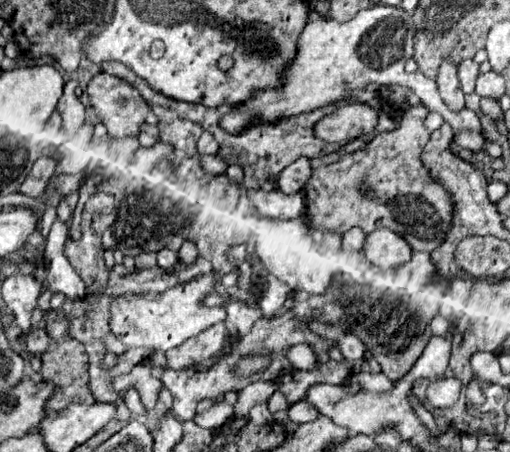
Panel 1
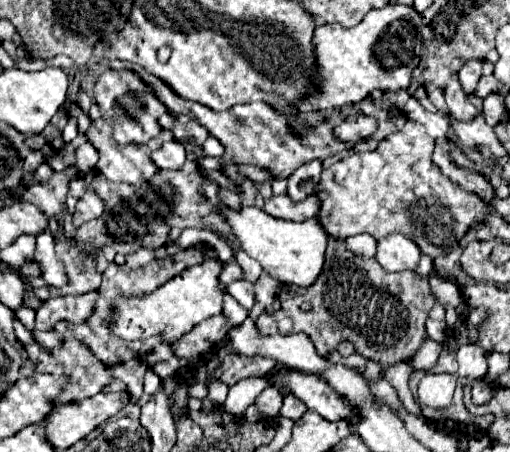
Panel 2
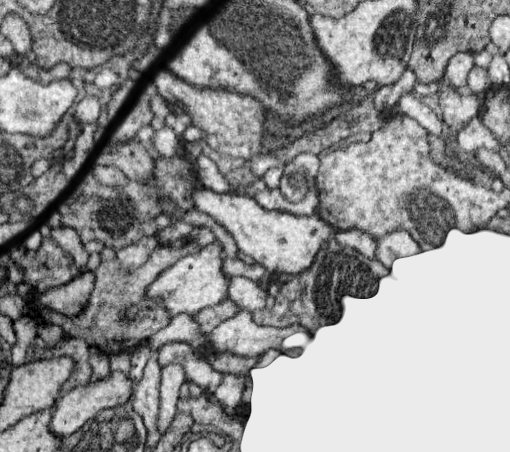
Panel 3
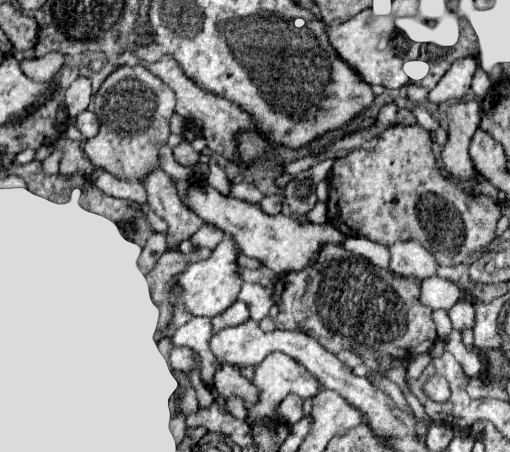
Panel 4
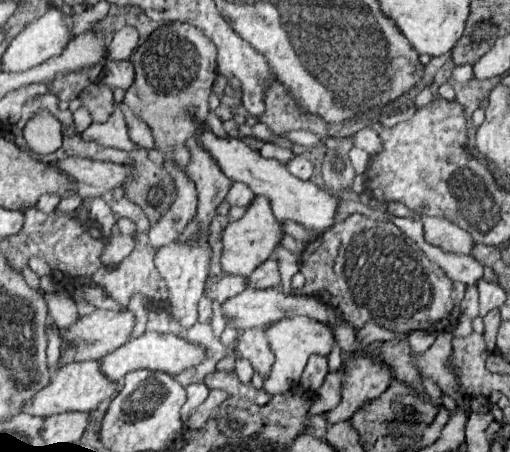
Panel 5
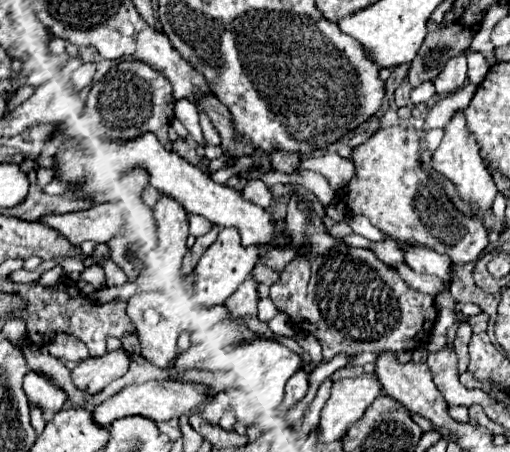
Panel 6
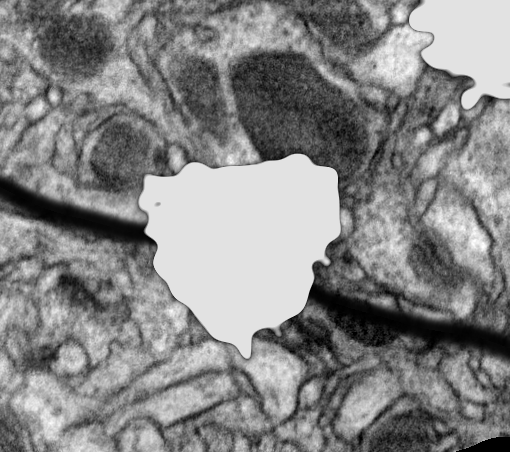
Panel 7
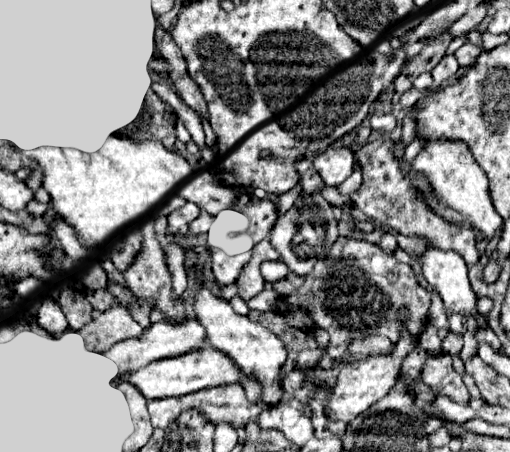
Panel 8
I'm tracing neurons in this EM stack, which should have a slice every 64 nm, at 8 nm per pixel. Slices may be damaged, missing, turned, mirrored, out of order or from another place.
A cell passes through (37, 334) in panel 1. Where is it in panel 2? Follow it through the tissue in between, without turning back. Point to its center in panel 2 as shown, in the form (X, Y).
(53, 341)

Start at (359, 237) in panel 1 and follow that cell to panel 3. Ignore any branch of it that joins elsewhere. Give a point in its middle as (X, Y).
(363, 243)

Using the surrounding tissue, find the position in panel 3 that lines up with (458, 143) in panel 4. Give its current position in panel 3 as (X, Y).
(452, 137)

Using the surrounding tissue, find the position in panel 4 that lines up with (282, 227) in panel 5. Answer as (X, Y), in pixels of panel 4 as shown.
(252, 263)

